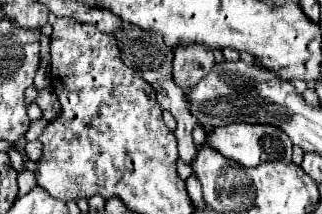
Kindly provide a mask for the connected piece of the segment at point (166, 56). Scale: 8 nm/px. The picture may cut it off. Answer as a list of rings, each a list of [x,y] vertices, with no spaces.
[[[123,24],[123,32],[119,32],[117,36],[117,44],[121,48],[121,58],[125,64],[129,64],[141,78],[145,78],[153,90],[155,90],[155,96],[157,96],[157,104],[163,108],[163,110],[169,110],[175,120],[177,120],[177,130],[175,130],[175,136],[177,136],[177,146],[179,146],[179,158],[187,164],[191,164],[191,160],[195,158],[197,154],[197,146],[193,144],[193,138],[191,138],[191,130],[200,124],[197,118],[193,118],[193,114],[189,114],[189,102],[185,100],[183,96],[183,90],[173,82],[171,78],[171,62],[173,62],[173,50],[169,46],[165,46],[161,34],[155,34],[155,32],[145,32],[133,24]]]

